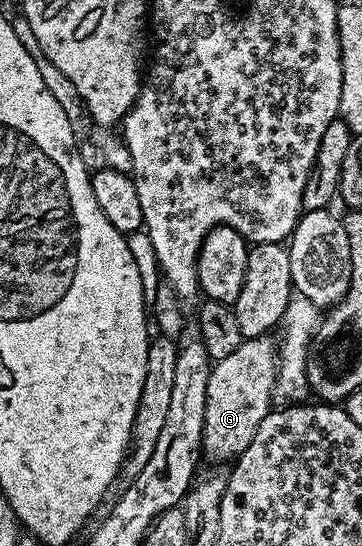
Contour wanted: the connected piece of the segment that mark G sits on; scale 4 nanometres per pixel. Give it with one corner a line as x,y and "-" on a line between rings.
273,336
252,337
243,340
232,355
213,362
208,375
208,403
204,407
204,431
202,432
202,453
210,463
233,462
252,443
260,423
272,412
270,400
275,400
274,380
278,378
278,351

